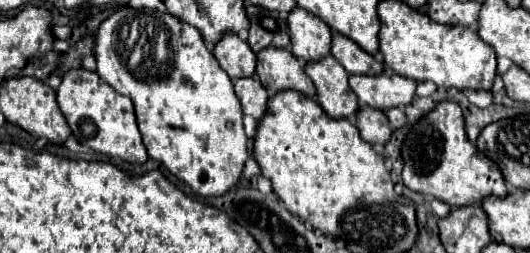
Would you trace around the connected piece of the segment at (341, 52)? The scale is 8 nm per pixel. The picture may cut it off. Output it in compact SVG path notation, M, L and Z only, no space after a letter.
M334 34L332 42L332 56L346 68L350 76L378 76L384 70L384 64L378 62L372 54L366 54L356 42L342 34Z

